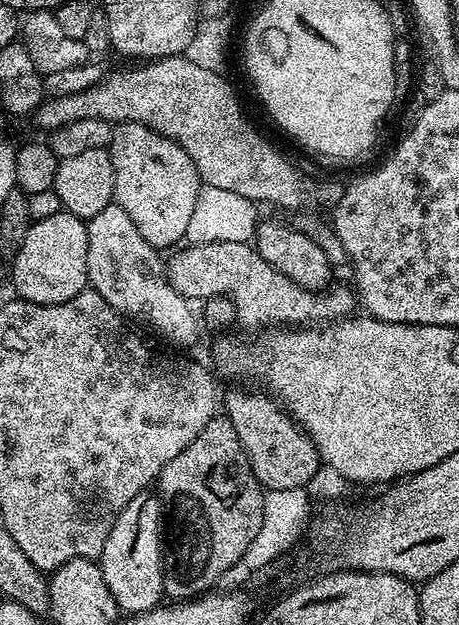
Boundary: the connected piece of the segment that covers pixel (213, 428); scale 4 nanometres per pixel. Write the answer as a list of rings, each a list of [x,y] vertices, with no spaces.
[[[216,415],[160,471],[156,482],[156,496],[162,503],[164,518],[164,571],[165,596],[170,599],[193,599],[207,591],[213,590],[214,585],[229,569],[233,570],[238,560],[248,551],[252,539],[256,539],[260,531],[260,523],[264,523],[264,503],[262,484],[250,466],[248,455],[240,443],[240,435],[236,435],[236,427],[225,415]]]

